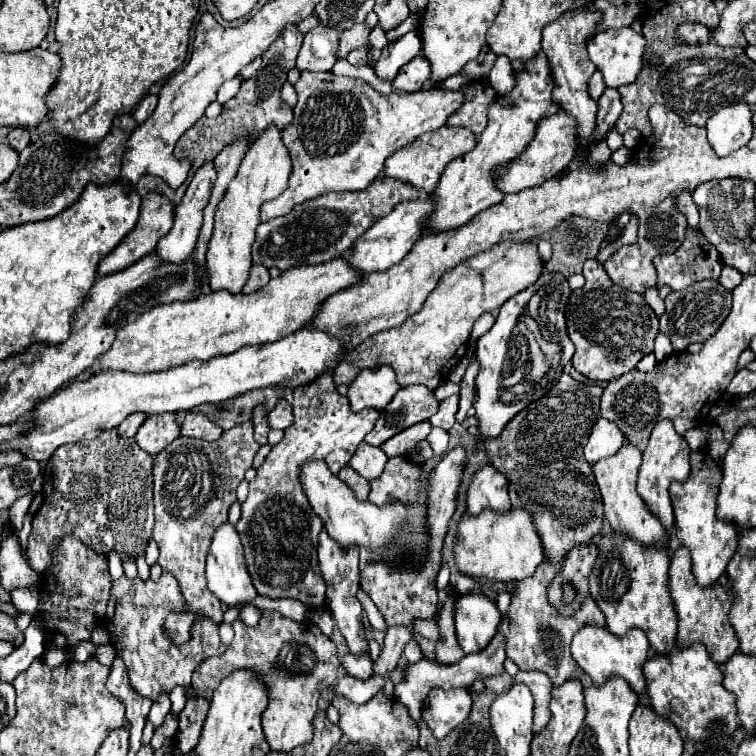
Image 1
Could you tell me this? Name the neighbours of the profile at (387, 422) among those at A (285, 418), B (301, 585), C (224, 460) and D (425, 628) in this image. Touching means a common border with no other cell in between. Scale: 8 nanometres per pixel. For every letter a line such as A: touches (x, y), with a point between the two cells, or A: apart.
A: apart
B: touches (372, 428)
C: apart
D: apart

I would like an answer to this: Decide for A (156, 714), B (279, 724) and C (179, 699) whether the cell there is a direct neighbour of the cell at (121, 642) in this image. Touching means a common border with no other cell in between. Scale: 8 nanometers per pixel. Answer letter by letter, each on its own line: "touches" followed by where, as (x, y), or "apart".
A: touches (160, 696)
B: touches (201, 662)
C: touches (177, 688)

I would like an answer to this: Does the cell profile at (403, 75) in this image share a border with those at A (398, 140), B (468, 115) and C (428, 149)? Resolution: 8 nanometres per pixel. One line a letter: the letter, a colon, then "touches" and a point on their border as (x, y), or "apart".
A: touches (411, 91)
B: apart
C: apart

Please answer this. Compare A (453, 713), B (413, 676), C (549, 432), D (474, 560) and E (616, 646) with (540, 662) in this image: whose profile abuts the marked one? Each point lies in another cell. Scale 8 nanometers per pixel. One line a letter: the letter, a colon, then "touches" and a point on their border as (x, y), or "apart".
A: apart
B: touches (504, 648)
C: touches (553, 561)
D: touches (531, 575)
E: touches (573, 637)

